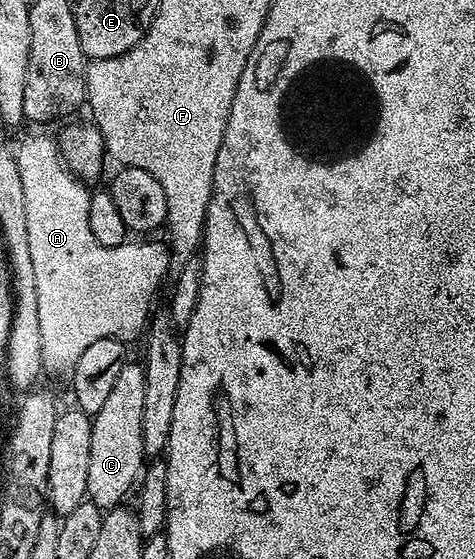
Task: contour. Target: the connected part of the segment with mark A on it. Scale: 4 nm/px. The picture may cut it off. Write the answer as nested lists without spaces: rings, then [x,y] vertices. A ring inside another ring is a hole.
[[[30,137],[22,146],[17,146],[17,158],[20,169],[21,182],[24,185],[25,198],[25,214],[28,215],[28,240],[29,250],[32,253],[32,264],[34,274],[36,274],[37,288],[37,306],[40,315],[40,334],[43,343],[43,370],[47,374],[62,373],[73,370],[74,364],[80,359],[80,355],[84,355],[84,351],[88,347],[92,347],[92,343],[96,343],[96,339],[104,339],[105,337],[115,337],[117,341],[123,343],[131,343],[143,336],[144,330],[147,328],[148,322],[152,316],[152,308],[150,304],[154,301],[154,292],[162,285],[162,280],[167,280],[170,271],[170,246],[158,241],[150,241],[154,239],[130,239],[125,245],[120,247],[102,247],[96,241],[96,235],[92,233],[92,226],[88,223],[88,205],[90,203],[91,190],[79,178],[75,177],[66,167],[62,154],[58,151],[57,140],[51,137]]]

